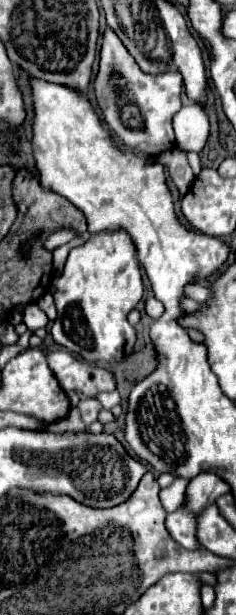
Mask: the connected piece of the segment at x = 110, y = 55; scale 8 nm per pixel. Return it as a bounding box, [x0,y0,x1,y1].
[95,29,183,157]

